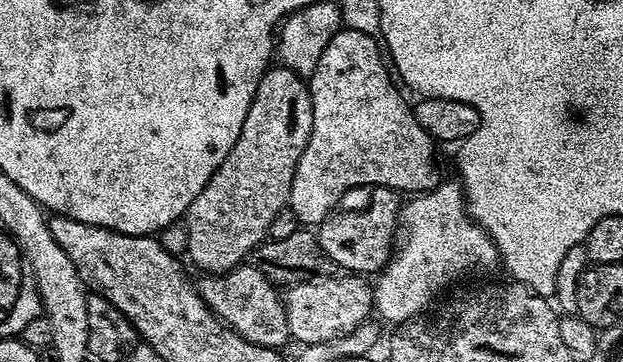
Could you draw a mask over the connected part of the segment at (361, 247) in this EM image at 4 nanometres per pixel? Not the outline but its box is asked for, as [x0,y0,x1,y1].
[317,187,400,273]

